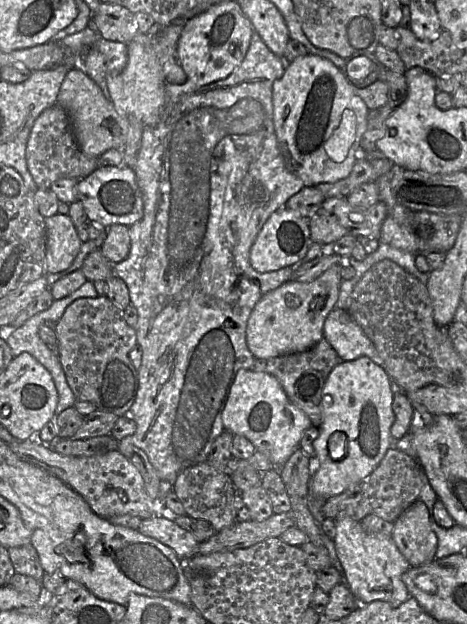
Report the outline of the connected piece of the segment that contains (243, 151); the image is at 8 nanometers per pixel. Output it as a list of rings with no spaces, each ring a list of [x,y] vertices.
[[[254,31],[249,49],[241,64],[225,79],[207,85],[197,85],[187,79],[182,84],[168,83],[165,87],[166,101],[159,122],[143,128],[141,146],[138,151],[134,171],[143,200],[143,217],[129,226],[130,251],[128,256],[114,265],[114,275],[124,281],[130,296],[130,305],[138,314],[135,329],[137,345],[142,352],[141,364],[137,369],[138,388],[132,406],[125,414],[136,424],[135,432],[123,438],[140,448],[148,457],[160,480],[171,484],[183,470],[205,462],[214,440],[225,431],[222,411],[229,389],[240,369],[252,369],[254,359],[246,341],[248,319],[257,302],[269,291],[278,288],[292,278],[293,268],[284,267],[277,271],[259,272],[250,264],[250,250],[262,227],[277,210],[285,207],[287,201],[305,185],[303,181],[287,170],[273,122],[273,83],[280,79],[286,69],[285,60],[275,55]]]

